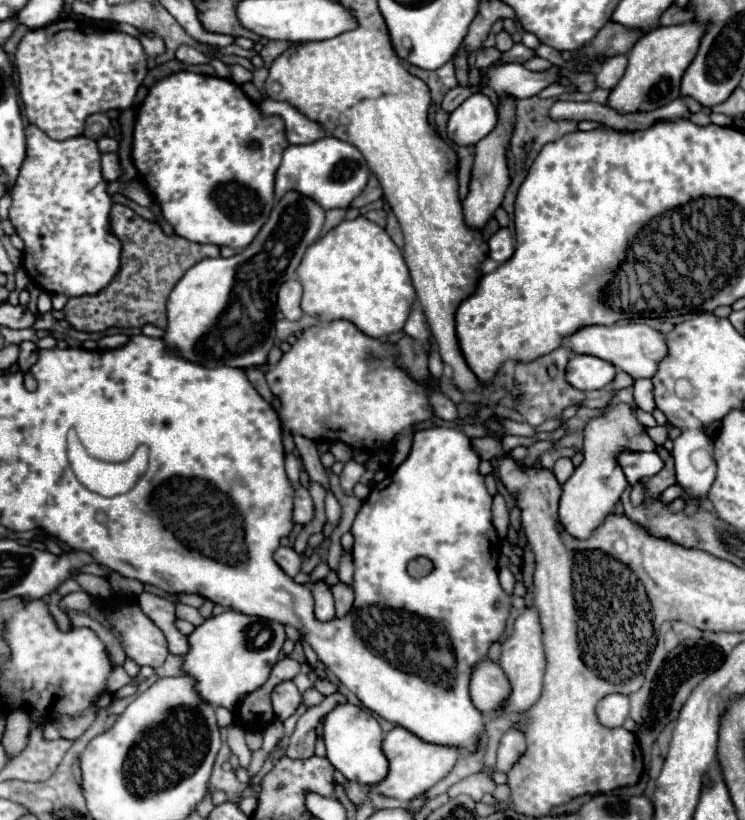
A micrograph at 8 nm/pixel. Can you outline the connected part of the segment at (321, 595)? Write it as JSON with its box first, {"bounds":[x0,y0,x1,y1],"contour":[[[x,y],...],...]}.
{"bounds":[310,581,334,621],"contour":[[[324,581],[310,583],[310,589],[314,593],[314,615],[318,621],[332,621],[334,619],[334,599],[330,593],[330,587]]]}

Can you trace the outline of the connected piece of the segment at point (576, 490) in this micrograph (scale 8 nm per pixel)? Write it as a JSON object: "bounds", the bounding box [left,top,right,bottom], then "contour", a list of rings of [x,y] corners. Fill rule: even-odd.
{"bounds":[558,405,656,539],"contour":[[[616,405],[602,417],[592,419],[584,429],[584,461],[574,475],[564,483],[558,505],[560,527],[576,539],[588,539],[614,513],[622,491],[628,487],[624,471],[616,463],[616,455],[624,449],[630,451],[654,451],[656,445],[650,437],[642,435],[642,425],[634,417],[628,405]]]}

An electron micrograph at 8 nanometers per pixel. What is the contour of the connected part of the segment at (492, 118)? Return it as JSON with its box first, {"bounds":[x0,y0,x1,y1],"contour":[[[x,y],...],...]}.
{"bounds":[446,93,498,147],"contour":[[[474,93],[450,115],[446,133],[456,145],[470,147],[488,137],[494,131],[496,123],[498,115],[490,99],[480,93]]]}

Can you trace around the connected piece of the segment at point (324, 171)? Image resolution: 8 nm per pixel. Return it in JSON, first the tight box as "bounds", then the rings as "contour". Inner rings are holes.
{"bounds":[276,137,368,209],"contour":[[[324,137],[312,145],[290,145],[284,151],[280,177],[276,173],[276,197],[282,197],[286,191],[296,189],[302,195],[318,201],[324,209],[348,207],[364,191],[368,177],[368,163],[354,145],[336,137]]]}

